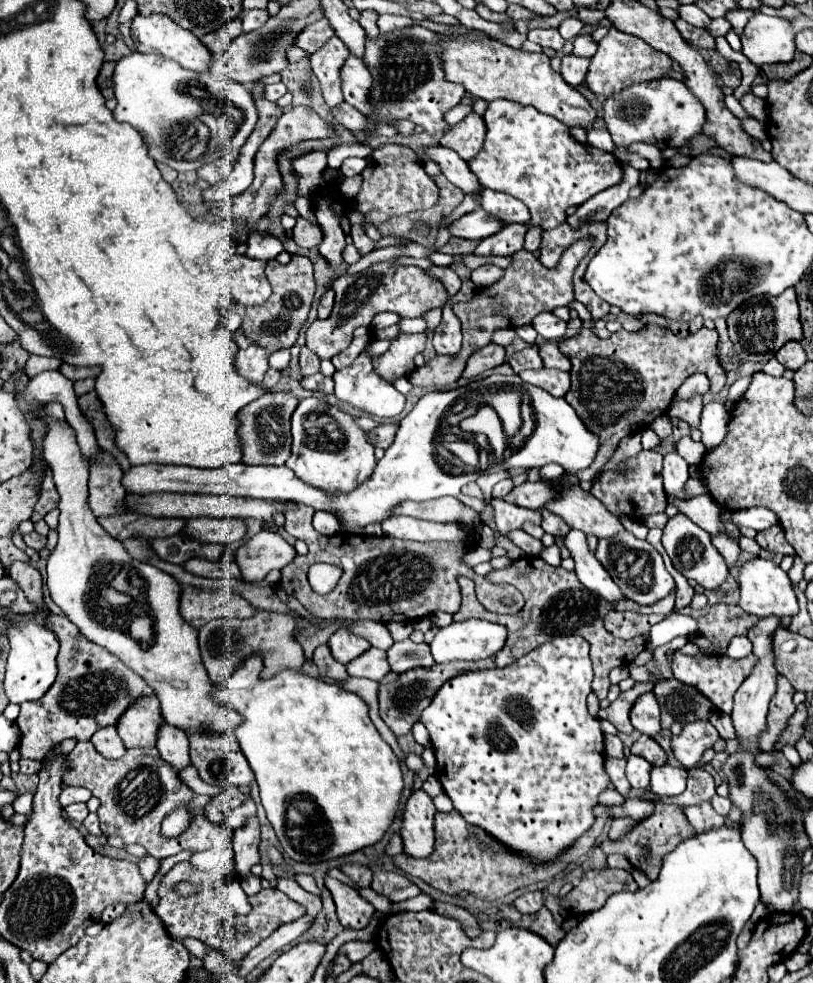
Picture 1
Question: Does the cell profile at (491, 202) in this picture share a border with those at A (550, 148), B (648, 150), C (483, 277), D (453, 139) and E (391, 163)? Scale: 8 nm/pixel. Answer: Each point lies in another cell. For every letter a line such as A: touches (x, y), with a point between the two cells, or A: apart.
A: touches (515, 197)
B: apart
C: apart
D: apart
E: apart

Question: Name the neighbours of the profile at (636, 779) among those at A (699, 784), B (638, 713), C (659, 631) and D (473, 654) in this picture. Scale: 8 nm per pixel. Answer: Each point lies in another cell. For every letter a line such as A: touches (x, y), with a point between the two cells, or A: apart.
A: apart
B: apart
C: apart
D: apart

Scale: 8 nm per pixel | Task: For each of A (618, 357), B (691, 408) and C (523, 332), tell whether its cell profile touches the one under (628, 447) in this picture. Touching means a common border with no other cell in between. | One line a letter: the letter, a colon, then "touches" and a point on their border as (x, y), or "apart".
A: touches (618, 445)
B: apart
C: apart

